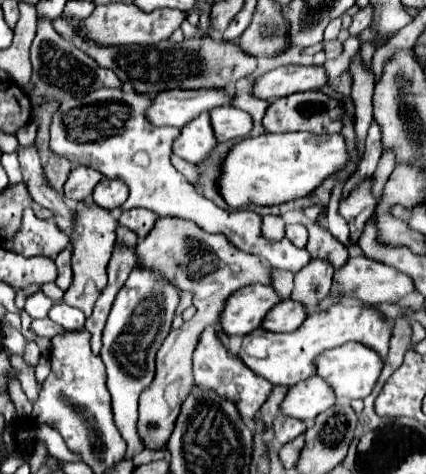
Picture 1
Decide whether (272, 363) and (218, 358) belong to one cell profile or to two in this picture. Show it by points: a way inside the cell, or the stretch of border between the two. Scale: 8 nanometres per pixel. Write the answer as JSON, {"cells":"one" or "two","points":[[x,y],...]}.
{"cells":"two","points":[[238,356],[248,369],[251,369],[256,375],[267,379],[275,386]]}

